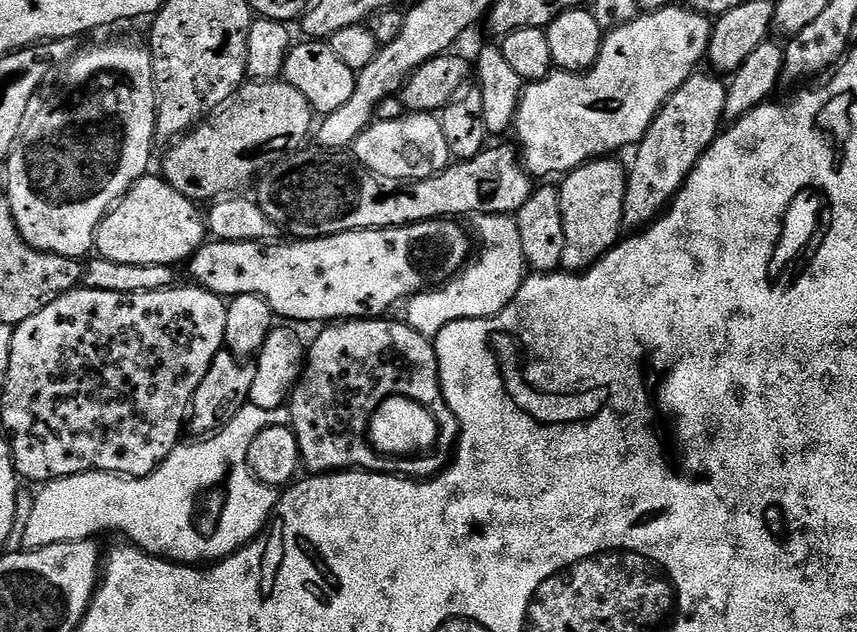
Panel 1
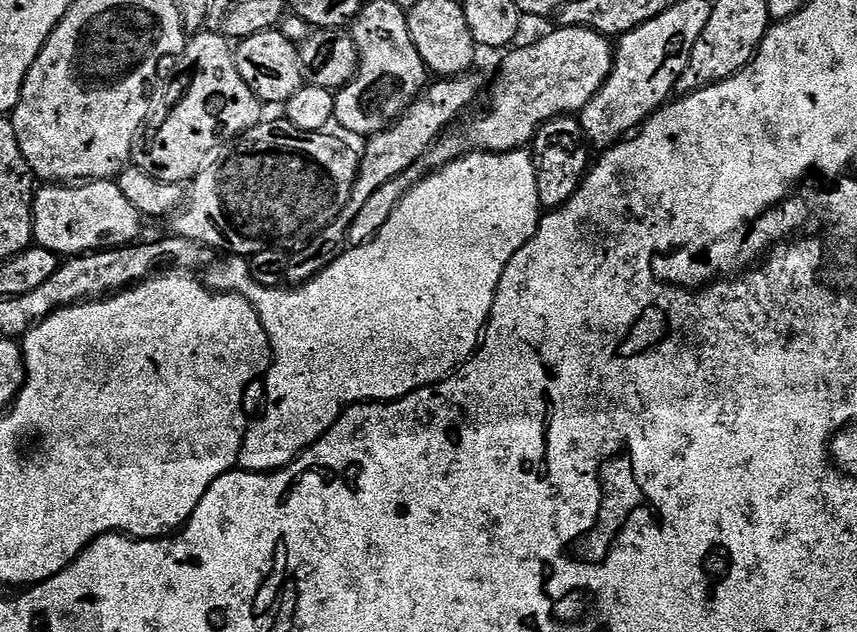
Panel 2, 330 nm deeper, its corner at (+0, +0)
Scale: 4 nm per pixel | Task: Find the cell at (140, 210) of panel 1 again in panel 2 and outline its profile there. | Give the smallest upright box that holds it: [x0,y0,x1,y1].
[32,180,141,258]

